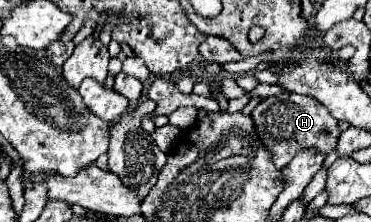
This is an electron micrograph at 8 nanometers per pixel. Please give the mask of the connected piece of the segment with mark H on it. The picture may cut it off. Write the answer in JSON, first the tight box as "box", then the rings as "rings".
{"box":[252,92,338,170],"rings":[[[290,92],[268,96],[254,108],[252,118],[256,122],[260,140],[268,150],[274,152],[274,164],[278,166],[278,170],[282,170],[294,158],[294,154],[306,148],[318,148],[322,154],[330,154],[338,144],[338,120],[334,120],[334,116],[330,116],[328,110],[310,96]]]}

